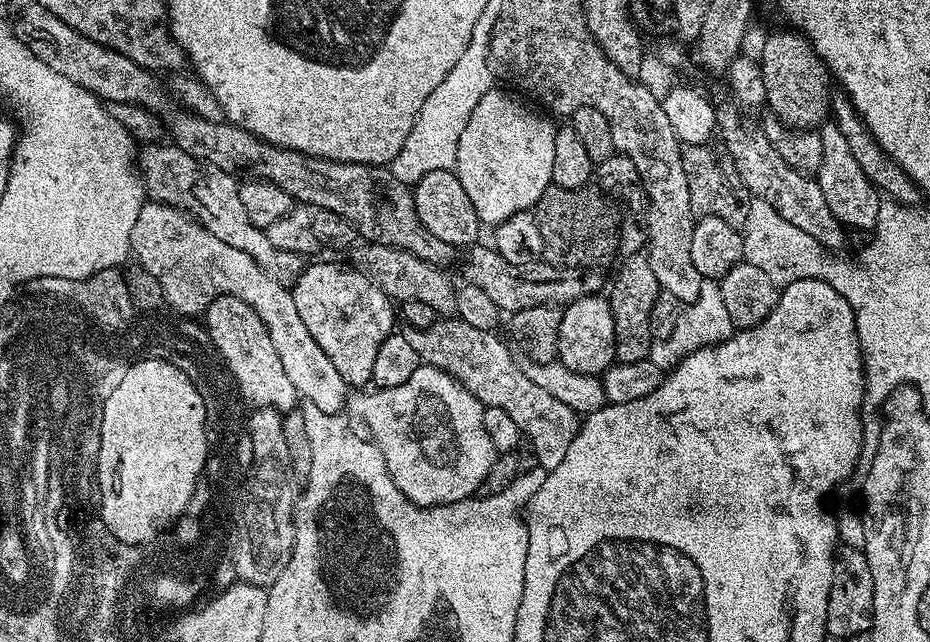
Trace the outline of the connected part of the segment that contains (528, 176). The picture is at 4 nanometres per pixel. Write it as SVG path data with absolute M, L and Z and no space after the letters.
M504 92L482 94L474 114L470 114L470 122L466 122L466 130L462 130L462 138L458 138L454 171L484 226L495 226L514 214L535 209L538 198L552 183L554 170L557 125L547 115L531 112L523 99Z

